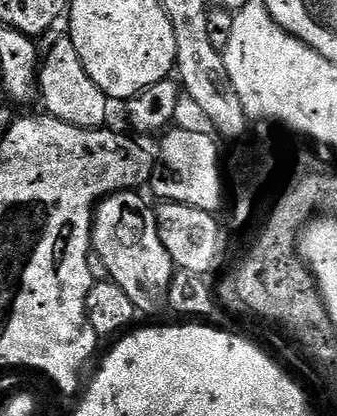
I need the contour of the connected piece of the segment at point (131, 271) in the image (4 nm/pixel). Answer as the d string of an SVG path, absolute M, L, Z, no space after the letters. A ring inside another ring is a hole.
M138 190L118 191L109 195L95 208L91 224L91 245L94 254L103 262L110 282L121 285L133 301L136 312L155 315L168 306L167 298L171 278L177 270L171 262L165 245L161 245L161 233L157 229L156 208L147 207Z

